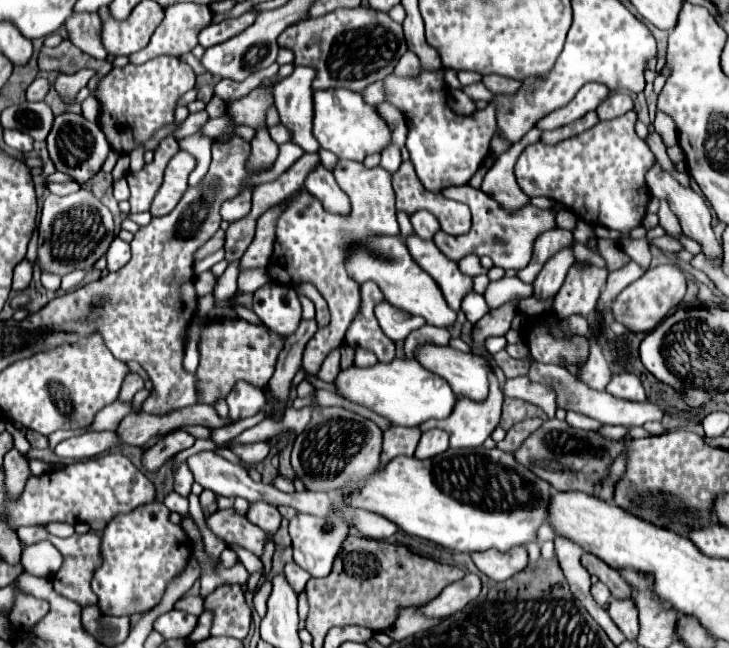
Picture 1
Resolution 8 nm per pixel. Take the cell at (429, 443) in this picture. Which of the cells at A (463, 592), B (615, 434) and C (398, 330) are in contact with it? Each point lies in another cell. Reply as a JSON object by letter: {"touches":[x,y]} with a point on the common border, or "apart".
{"A":"apart","B":"apart","C":"apart"}

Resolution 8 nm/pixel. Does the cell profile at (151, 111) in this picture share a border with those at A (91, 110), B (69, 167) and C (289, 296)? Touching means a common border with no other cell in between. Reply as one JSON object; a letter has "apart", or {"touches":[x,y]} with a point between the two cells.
{"A":{"touches":[100,109]},"B":{"touches":[104,134]},"C":"apart"}

